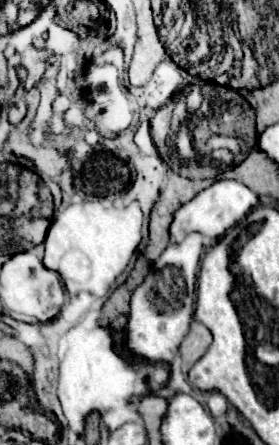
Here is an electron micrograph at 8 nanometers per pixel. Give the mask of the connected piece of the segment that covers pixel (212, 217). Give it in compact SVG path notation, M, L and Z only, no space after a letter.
M218 180L212 186L208 186L202 192L198 192L192 200L184 202L176 210L174 220L170 224L170 236L172 236L174 242L182 242L188 234L200 232L202 236L218 240L218 238L222 238L226 234L226 230L230 230L242 218L246 218L246 214L254 206L256 206L256 194L250 192L248 186L244 186L238 180Z

